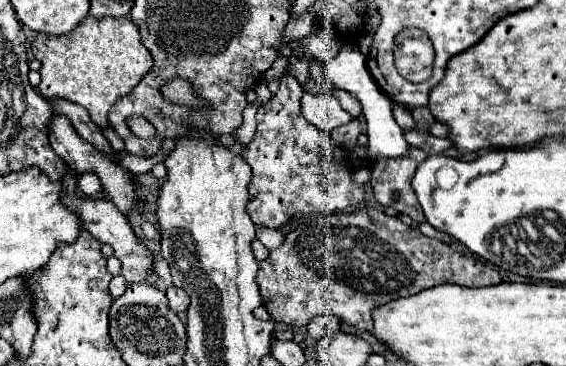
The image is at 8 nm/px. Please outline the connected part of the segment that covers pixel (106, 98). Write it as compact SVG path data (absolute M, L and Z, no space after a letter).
M87 16L85 22L77 30L73 30L71 34L65 34L63 38L55 38L51 34L37 34L37 38L31 42L31 52L41 62L41 70L39 70L41 84L37 86L41 96L47 100L49 98L63 98L63 100L69 100L69 102L83 106L89 112L91 120L99 128L109 126L109 122L107 122L109 108L119 98L127 96L153 66L153 56L141 44L137 26L129 18L101 18L101 20L97 20L97 18Z

